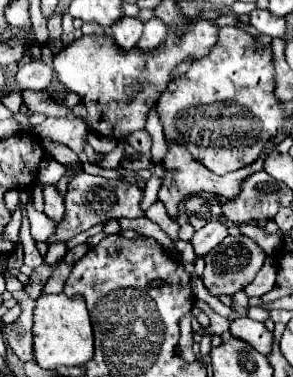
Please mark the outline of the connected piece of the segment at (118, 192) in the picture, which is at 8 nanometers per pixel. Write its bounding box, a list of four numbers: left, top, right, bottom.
[46,172,144,246]

